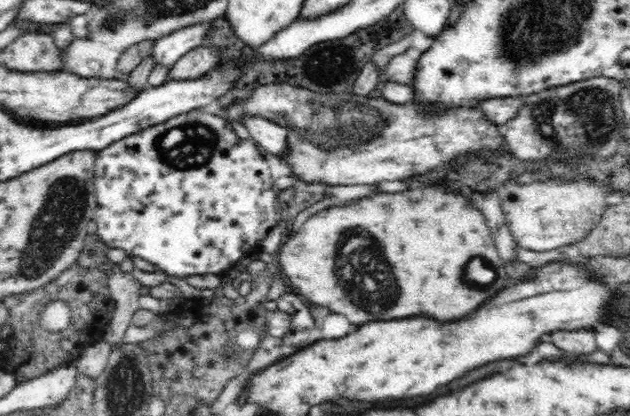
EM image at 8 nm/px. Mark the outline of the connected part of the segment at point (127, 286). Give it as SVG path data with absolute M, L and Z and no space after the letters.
M113 266L108 276L107 285L111 298L115 301L116 311L108 325L108 331L104 333L104 339L108 343L120 343L118 339L122 339L126 329L130 327L132 315L140 309L138 299L140 299L139 291L142 285L133 276L133 272L122 271L116 266Z

